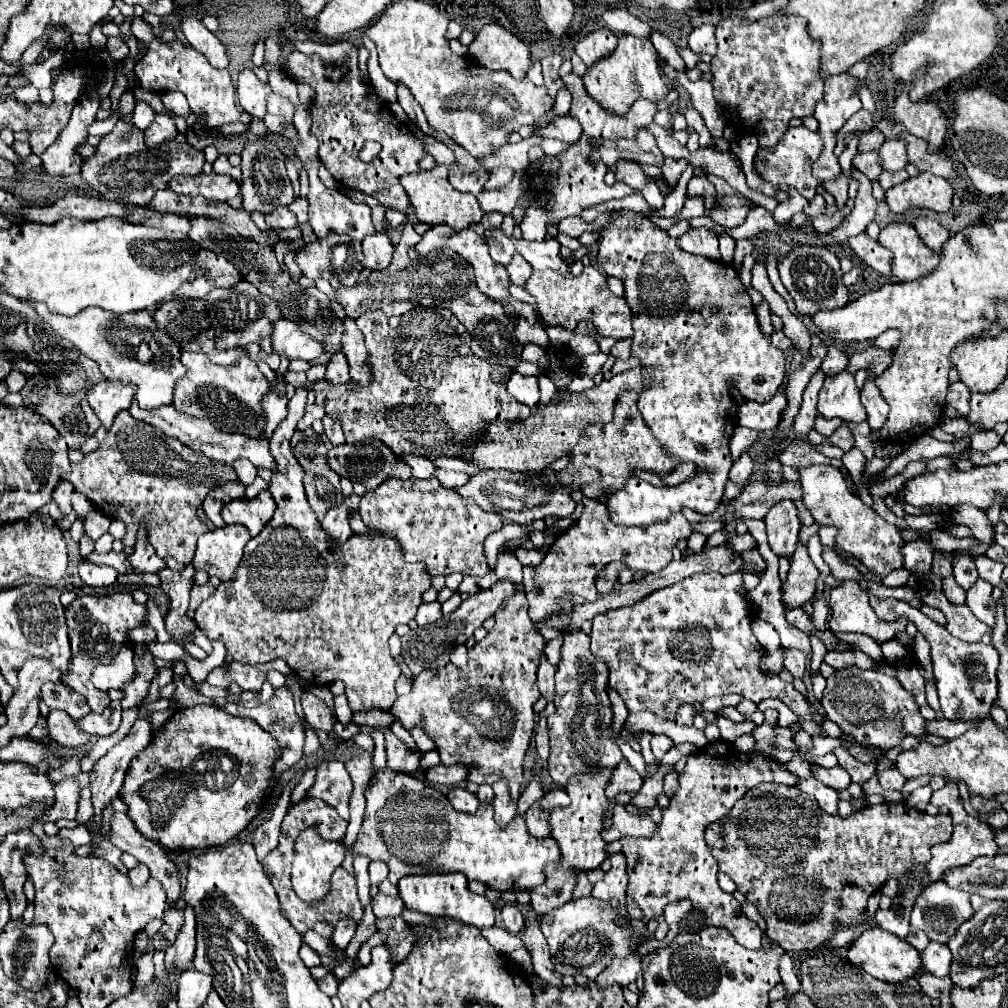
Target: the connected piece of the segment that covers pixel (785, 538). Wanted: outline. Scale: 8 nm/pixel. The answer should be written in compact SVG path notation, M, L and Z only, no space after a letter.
M780 500L764 518L768 530L768 544L778 556L790 556L798 544L800 518L792 500Z

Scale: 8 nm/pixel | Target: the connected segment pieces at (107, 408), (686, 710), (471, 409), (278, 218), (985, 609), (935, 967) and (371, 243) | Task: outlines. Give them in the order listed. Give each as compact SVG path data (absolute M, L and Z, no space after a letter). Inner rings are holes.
M104 380L100 384L94 384L94 388L88 390L86 398L88 404L94 408L96 416L100 418L100 422L106 428L110 428L114 416L120 410L130 408L134 400L134 386L124 384L120 380Z
M682 704L680 710L678 710L678 716L676 716L676 722L680 722L680 724L692 724L694 716L696 716L696 710L692 708L692 704Z
M416 308L402 316L402 326L398 330L388 328L386 316L380 310L368 310L358 320L358 328L366 338L368 348L368 368L370 368L370 384L354 384L354 380L346 384L332 384L326 378L312 384L316 394L316 404L324 404L326 412L342 422L342 430L348 444L354 444L366 436L382 440L396 456L414 454L424 456L428 460L436 460L440 456L458 456L458 448L462 448L462 440L472 436L482 428L482 424L490 424L490 420L524 420L530 414L530 408L520 404L514 396L506 392L506 366L494 364L490 360L478 358L470 350L470 334L458 318L448 310L424 310ZM492 372L504 374L500 382L494 382Z
M278 206L274 212L266 214L266 224L276 230L276 228L294 228L298 222L294 212L288 210L288 206Z
M980 580L966 592L966 604L970 606L972 614L982 620L988 628L996 626L996 600L992 598L992 584Z
M930 942L926 952L922 954L922 964L924 968L934 974L934 976L950 976L950 964L952 964L952 954L944 944Z
M374 232L374 236L366 236L366 240L362 240L362 252L364 252L362 260L364 268L388 268L394 244L388 234Z

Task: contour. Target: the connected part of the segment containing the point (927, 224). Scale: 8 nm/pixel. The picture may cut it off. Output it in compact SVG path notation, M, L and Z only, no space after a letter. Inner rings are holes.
M918 216L912 226L916 228L918 236L926 242L926 246L932 248L932 250L938 252L938 254L940 254L940 250L942 250L942 242L946 242L946 240L950 238L950 232L948 232L942 224L938 224L936 220L924 218L924 216Z

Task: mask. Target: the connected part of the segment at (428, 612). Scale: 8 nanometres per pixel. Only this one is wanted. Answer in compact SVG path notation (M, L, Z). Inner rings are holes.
M430 602L430 604L420 604L418 612L416 612L416 622L418 626L426 626L432 624L436 620L442 618L442 608L440 602Z

